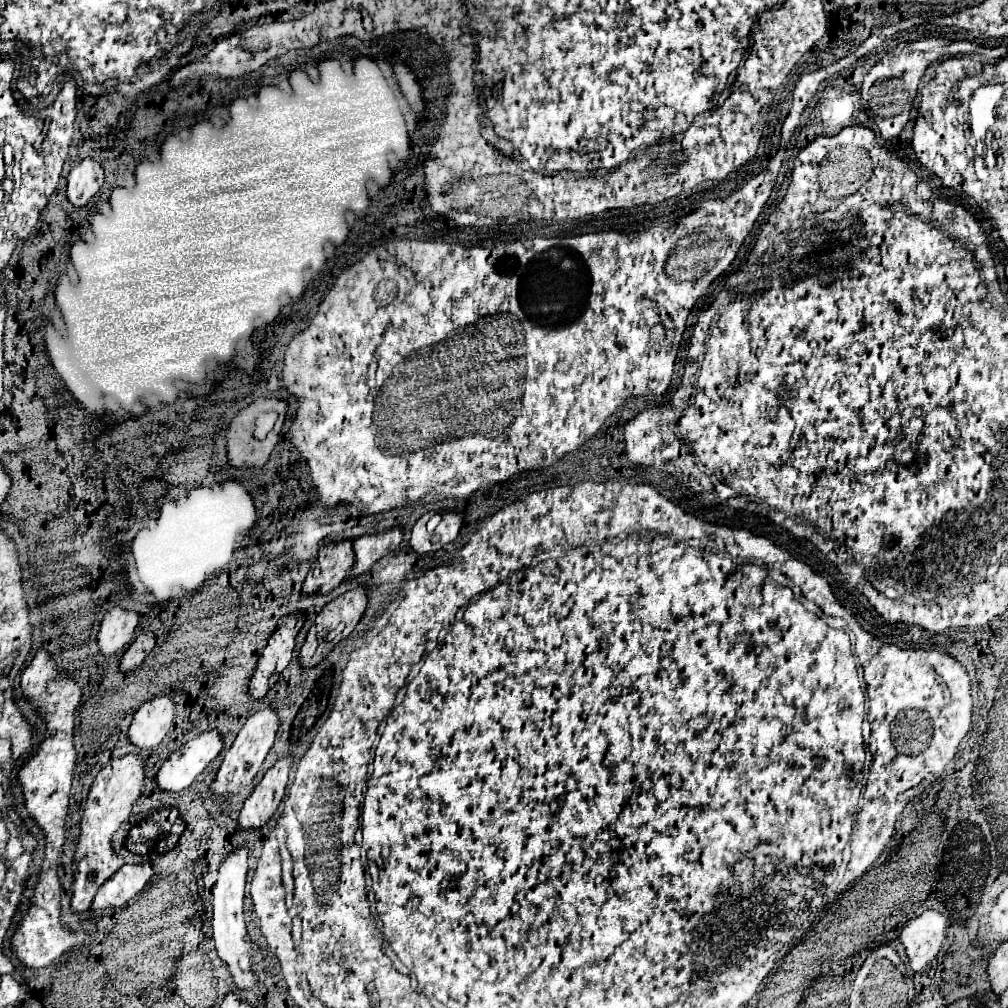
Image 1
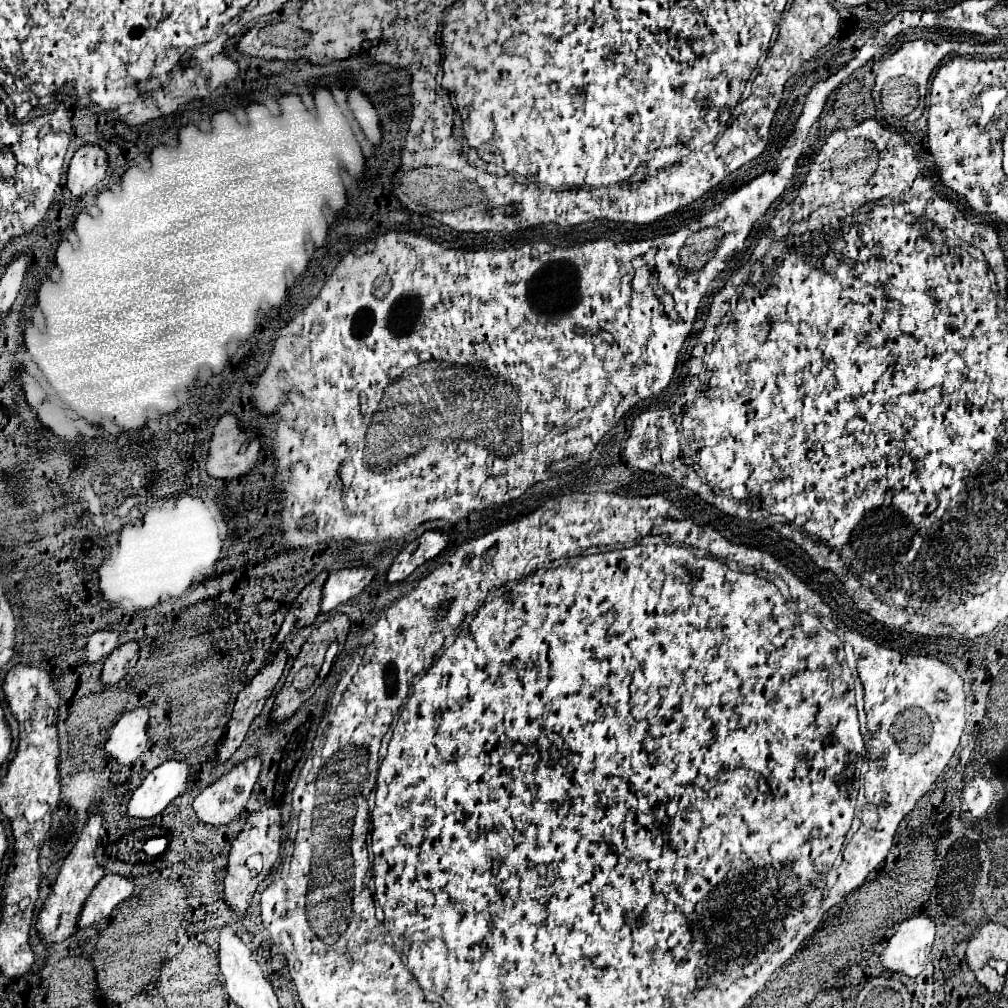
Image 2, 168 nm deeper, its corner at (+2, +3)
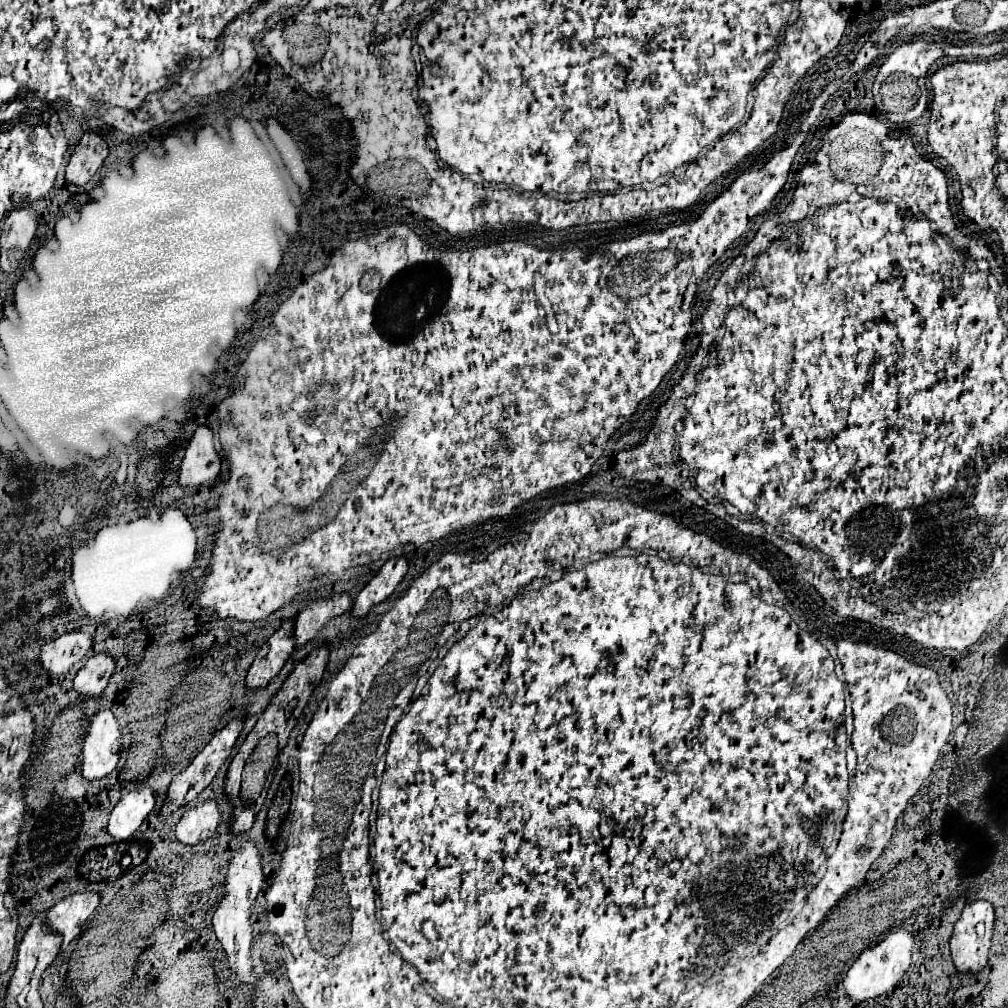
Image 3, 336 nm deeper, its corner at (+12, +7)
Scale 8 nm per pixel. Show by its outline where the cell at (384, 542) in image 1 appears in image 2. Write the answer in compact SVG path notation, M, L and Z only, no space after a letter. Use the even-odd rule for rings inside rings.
M354 565L346 569L334 571L324 583L324 599L322 611L330 611L340 603L356 597L376 575L376 567L372 565Z

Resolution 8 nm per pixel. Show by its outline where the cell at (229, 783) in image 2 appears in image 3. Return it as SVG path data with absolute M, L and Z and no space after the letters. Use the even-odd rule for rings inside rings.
M214 801L200 803L184 811L180 823L176 825L176 839L184 845L198 845L216 835L220 821L220 809Z

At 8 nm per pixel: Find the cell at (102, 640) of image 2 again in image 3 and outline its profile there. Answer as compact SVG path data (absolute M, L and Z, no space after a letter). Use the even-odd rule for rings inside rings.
M72 631L46 643L38 653L38 663L46 673L68 673L74 663L82 661L92 649L92 635L86 631Z

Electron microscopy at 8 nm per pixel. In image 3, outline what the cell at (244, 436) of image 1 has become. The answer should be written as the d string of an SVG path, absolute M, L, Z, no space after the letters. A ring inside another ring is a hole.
M200 425L194 431L190 445L184 453L184 459L180 463L180 469L178 469L180 487L204 485L216 479L220 471L220 463L222 459L212 443L212 429L206 425Z

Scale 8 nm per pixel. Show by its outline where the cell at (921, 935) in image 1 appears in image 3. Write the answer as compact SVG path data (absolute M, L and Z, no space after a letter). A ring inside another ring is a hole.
M904 929L890 931L880 943L864 949L860 957L854 961L854 969L848 969L848 975L844 979L844 989L852 1005L864 1007L862 1003L886 995L910 969L910 951L912 951L912 937Z

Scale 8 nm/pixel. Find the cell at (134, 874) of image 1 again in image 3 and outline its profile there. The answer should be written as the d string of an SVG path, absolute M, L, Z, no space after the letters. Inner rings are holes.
M76 893L62 901L58 901L46 915L44 923L50 931L62 935L62 947L66 949L68 943L80 935L82 925L92 915L92 911L98 907L100 895L98 893Z

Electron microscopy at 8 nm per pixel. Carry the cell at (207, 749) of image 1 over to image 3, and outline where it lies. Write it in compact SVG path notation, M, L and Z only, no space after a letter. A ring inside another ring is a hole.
M140 783L132 793L126 793L120 803L112 809L108 821L108 833L118 839L126 841L134 835L134 831L142 825L148 813L154 809L154 793L148 785Z

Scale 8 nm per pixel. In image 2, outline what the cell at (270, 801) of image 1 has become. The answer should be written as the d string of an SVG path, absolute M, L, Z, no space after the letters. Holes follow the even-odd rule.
M270 801L264 803L260 809L248 813L246 823L238 837L232 843L230 849L230 863L226 869L226 879L224 879L224 899L226 903L234 909L234 913L242 919L246 913L246 907L250 905L252 893L256 885L266 877L266 873L272 869L276 857L278 857L278 847L280 847L280 805Z

